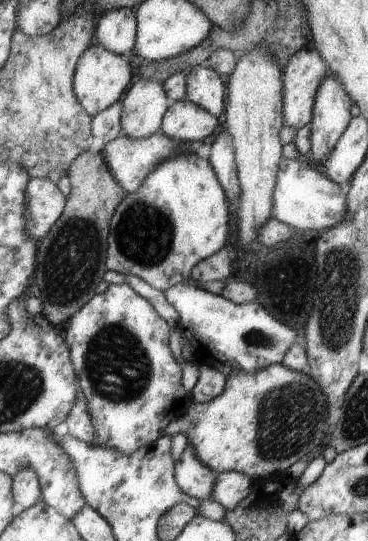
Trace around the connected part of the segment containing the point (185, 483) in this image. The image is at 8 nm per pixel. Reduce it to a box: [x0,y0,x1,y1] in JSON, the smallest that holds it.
[176,441,217,501]

